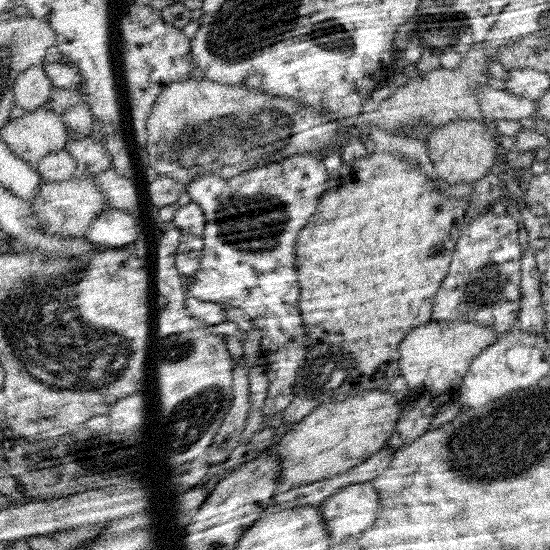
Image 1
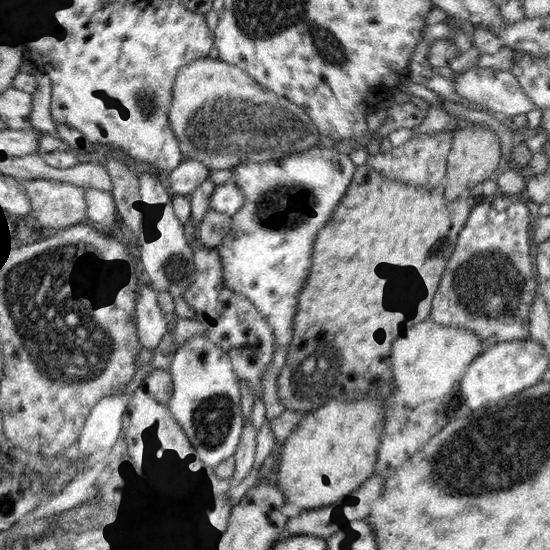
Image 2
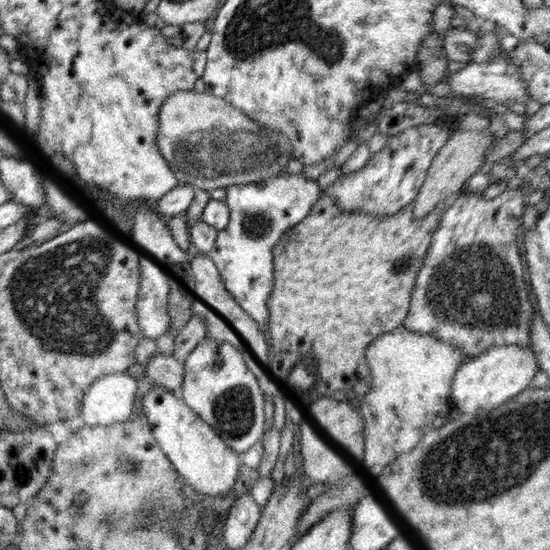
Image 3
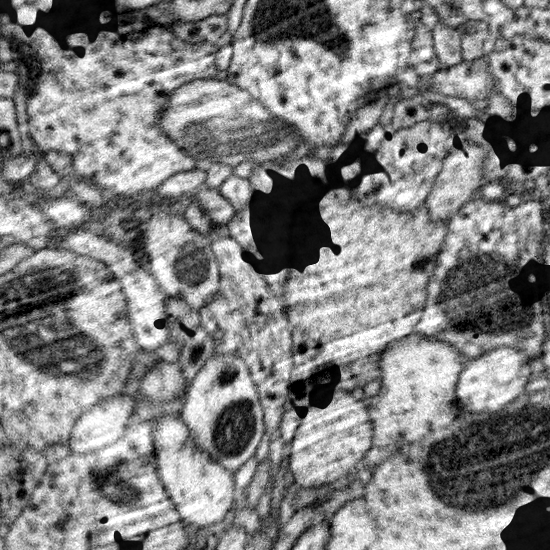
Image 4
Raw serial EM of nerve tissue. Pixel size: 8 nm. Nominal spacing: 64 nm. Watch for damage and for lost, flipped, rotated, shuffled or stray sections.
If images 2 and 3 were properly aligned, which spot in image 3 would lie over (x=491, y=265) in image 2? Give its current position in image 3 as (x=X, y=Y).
(x=474, y=262)

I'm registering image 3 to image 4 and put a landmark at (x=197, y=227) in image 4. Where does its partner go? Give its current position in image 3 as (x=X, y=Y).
(x=184, y=248)

